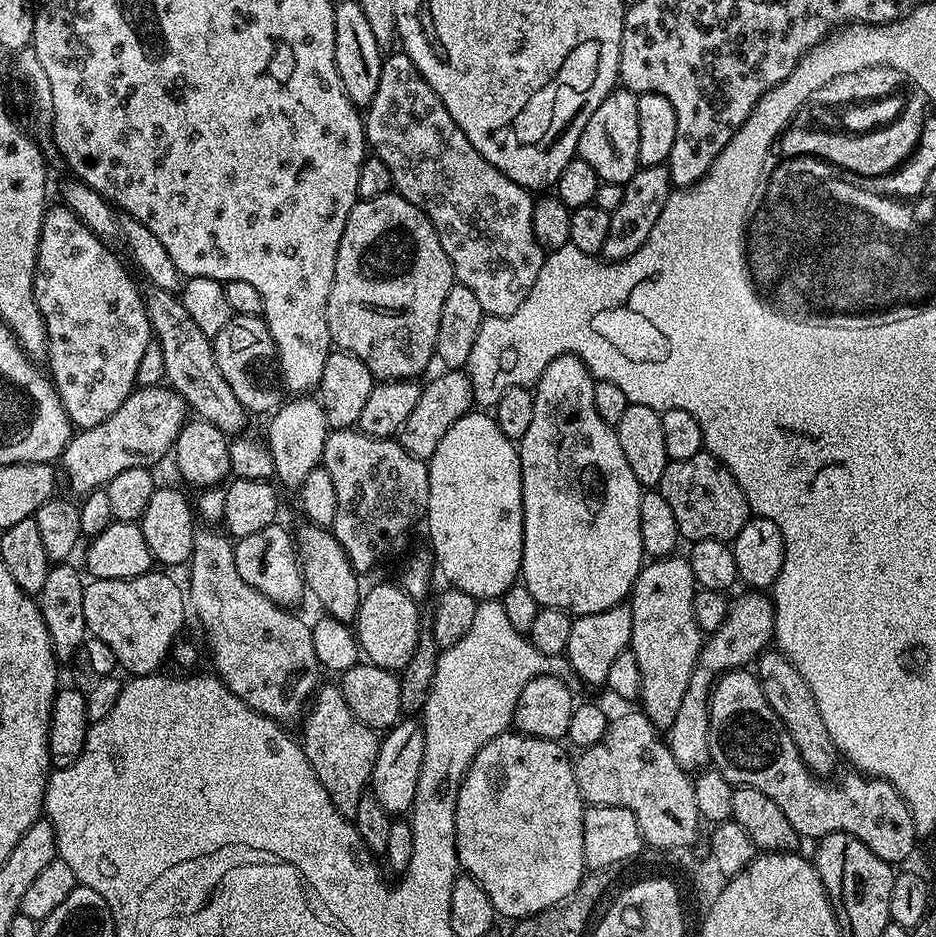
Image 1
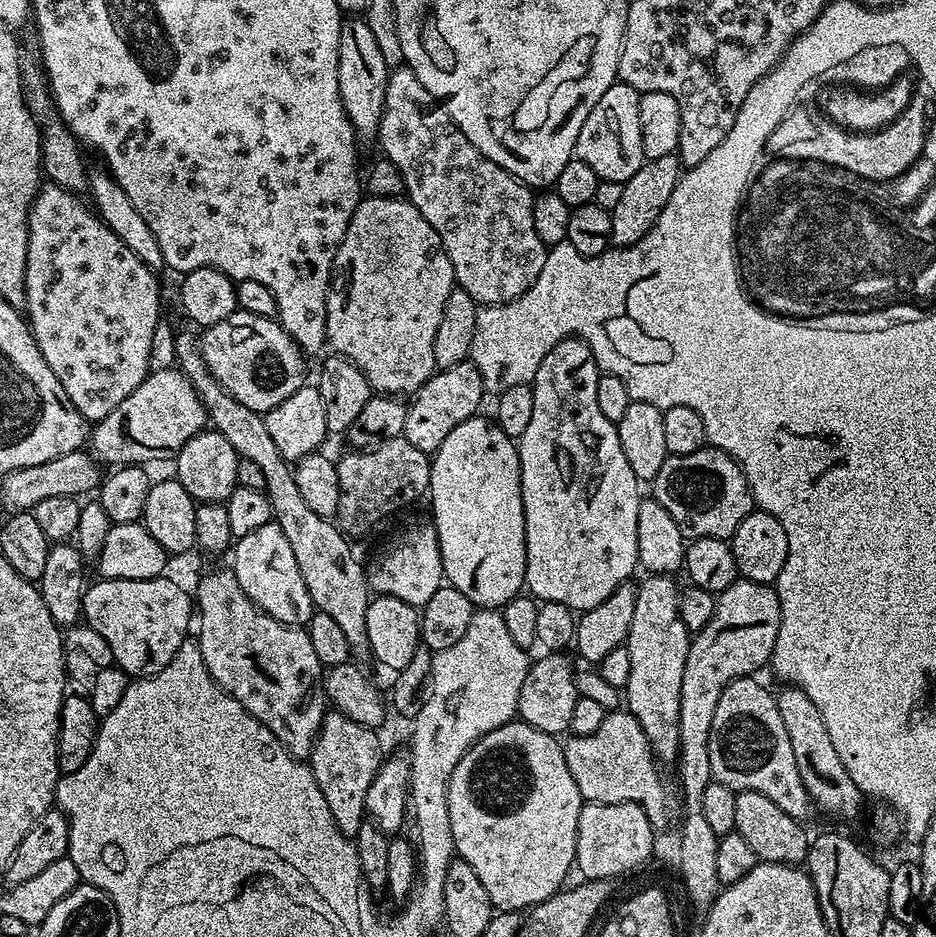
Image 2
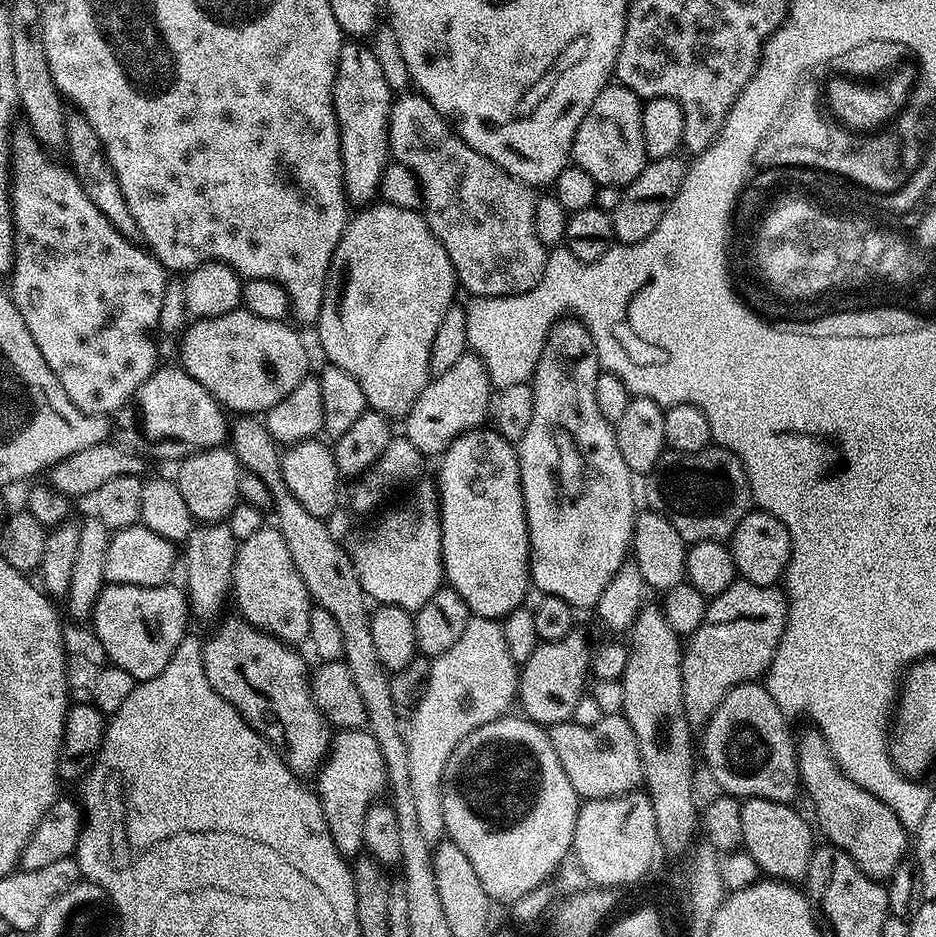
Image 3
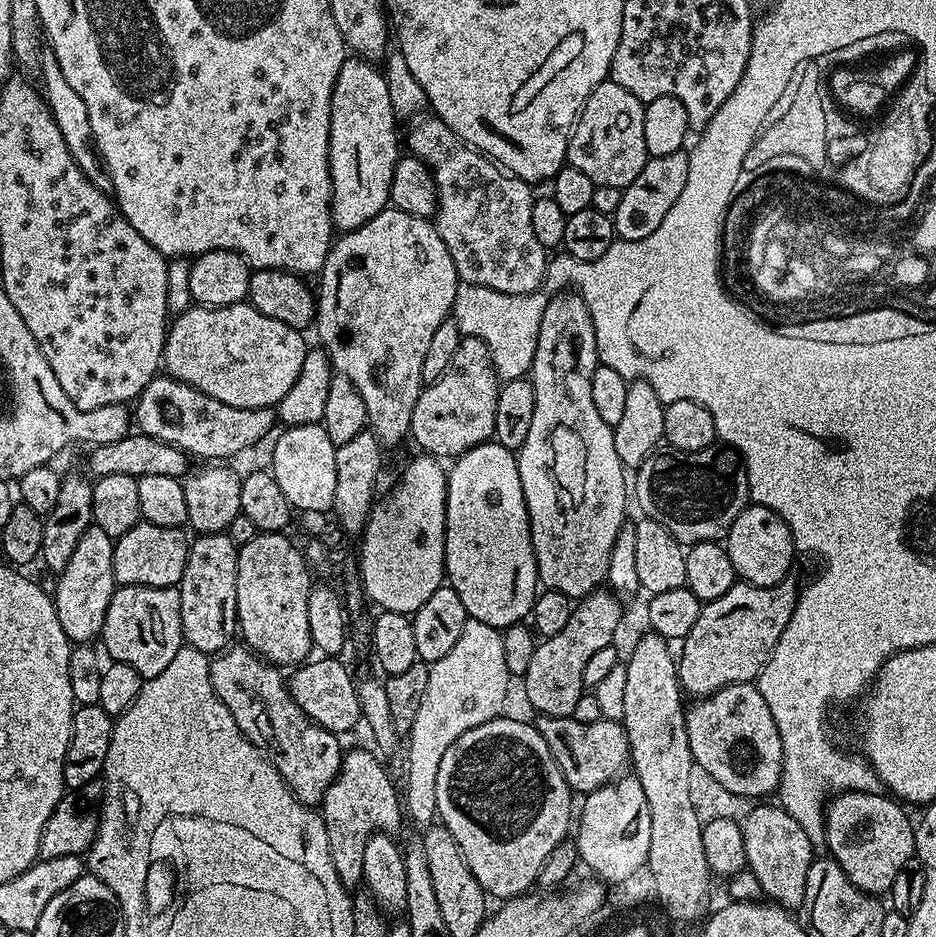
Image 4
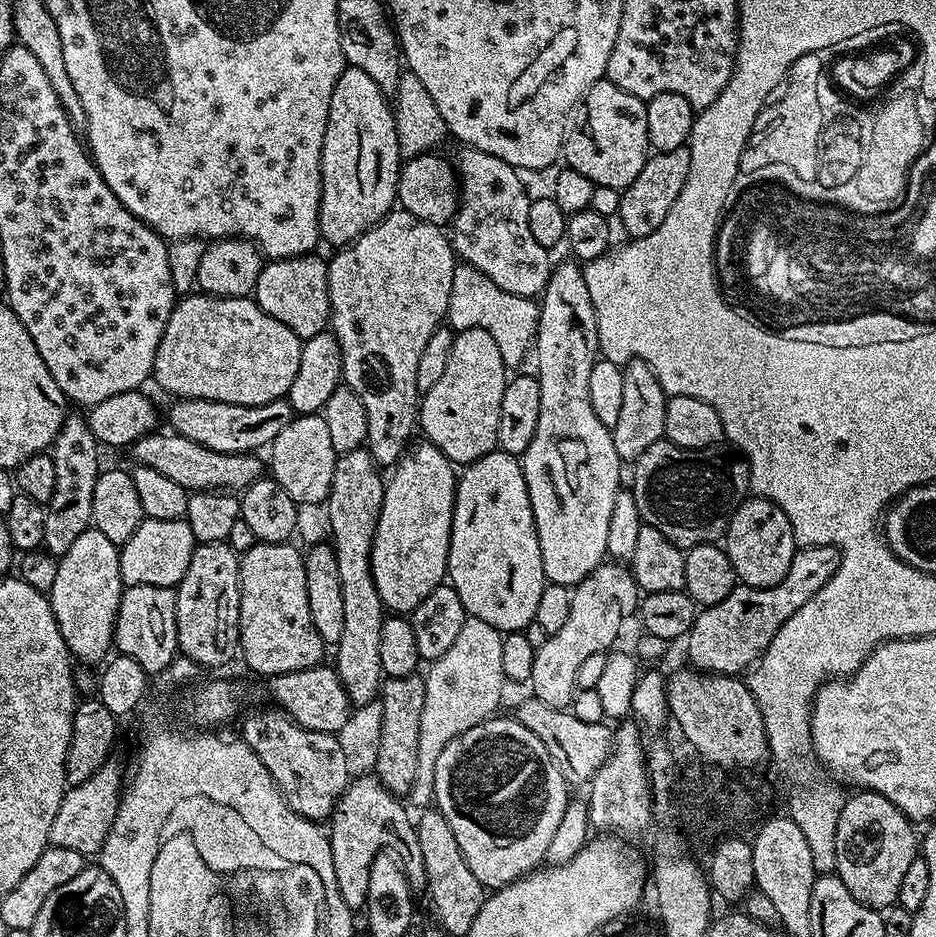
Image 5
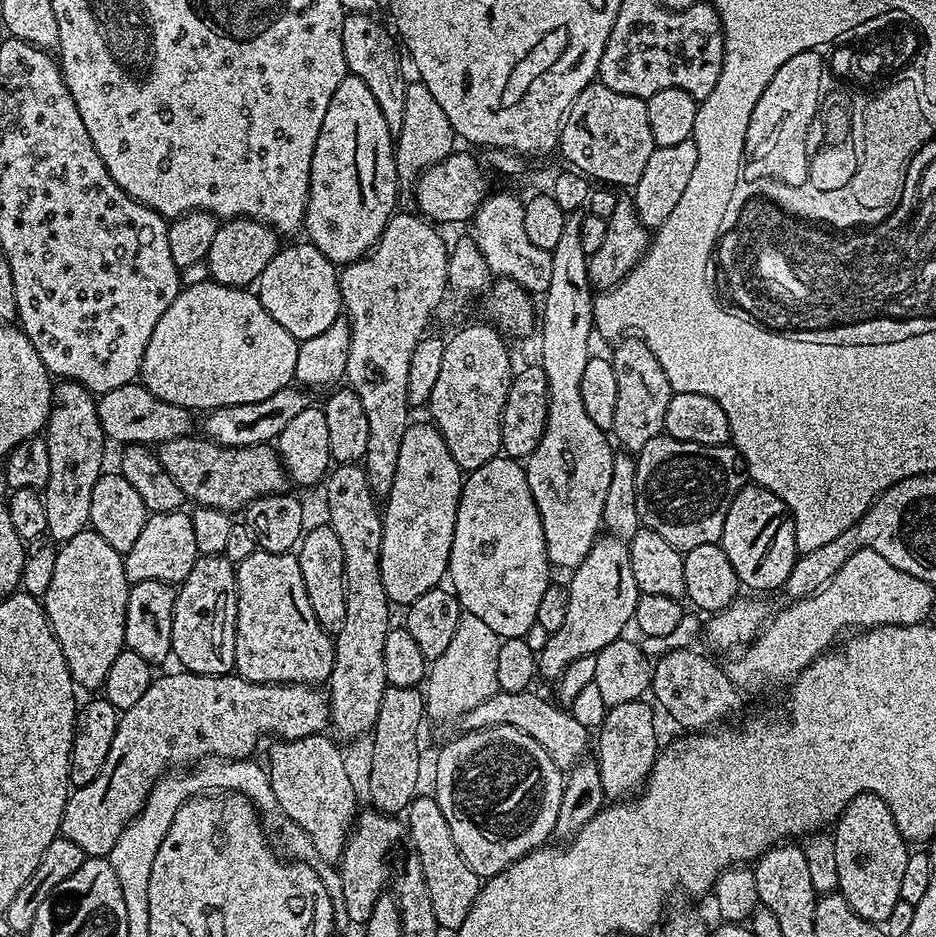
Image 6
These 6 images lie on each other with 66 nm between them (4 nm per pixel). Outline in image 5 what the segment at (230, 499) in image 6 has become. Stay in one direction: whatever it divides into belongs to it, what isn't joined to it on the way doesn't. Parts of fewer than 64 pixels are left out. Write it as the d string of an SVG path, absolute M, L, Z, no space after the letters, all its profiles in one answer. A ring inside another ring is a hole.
M157 430L143 436L130 445L133 461L136 464L150 466L150 470L158 470L166 474L170 482L178 482L178 486L193 492L215 492L217 490L243 490L261 479L259 455L246 452L219 452L210 450L198 442L190 442L190 438L178 435L171 430Z

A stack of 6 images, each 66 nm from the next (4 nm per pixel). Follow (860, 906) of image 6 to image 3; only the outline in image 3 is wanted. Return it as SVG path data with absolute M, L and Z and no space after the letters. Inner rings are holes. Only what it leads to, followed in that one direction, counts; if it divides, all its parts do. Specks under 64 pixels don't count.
M809 730L809 732L804 732L801 734L799 733L798 739L795 741L796 751L798 753L798 780L799 783L802 785L803 791L804 788L808 791L808 796L812 799L812 808L816 811L816 820L815 823L818 825L820 823L820 828L824 831L824 840L827 843L833 844L835 848L841 848L846 854L850 854L850 858L854 858L854 862L861 868L862 871L867 876L871 876L874 880L883 881L885 878L892 875L892 871L895 870L899 864L905 859L904 851L909 851L910 848L910 832L909 829L904 828L902 826L902 822L898 822L898 814L894 814L894 810L890 810L890 806L886 806L886 802L882 802L878 799L874 794L870 794L866 790L862 790L858 786L858 782L854 782L852 779L849 778L848 775L837 766L835 760L832 759L832 755L830 754L830 750L828 749L828 744L824 741L823 736L820 735L819 732L815 730Z

